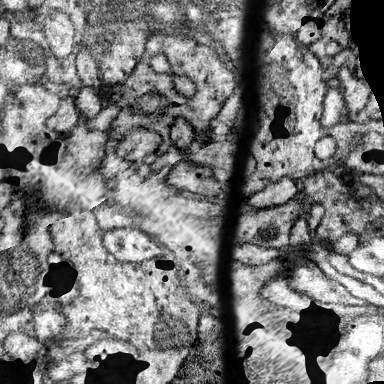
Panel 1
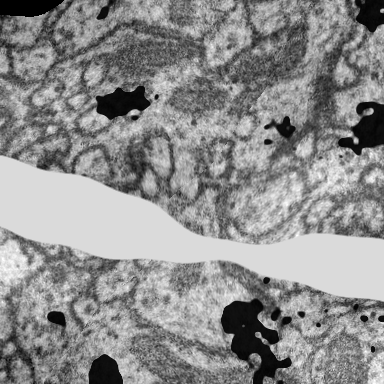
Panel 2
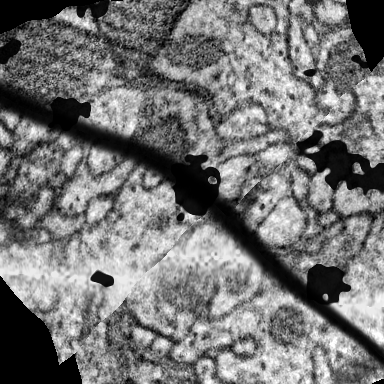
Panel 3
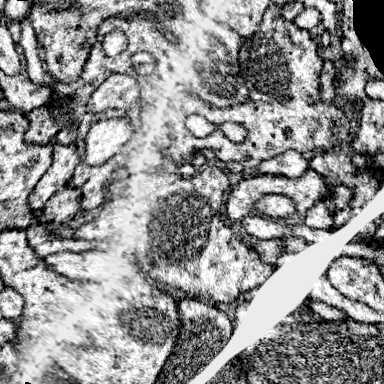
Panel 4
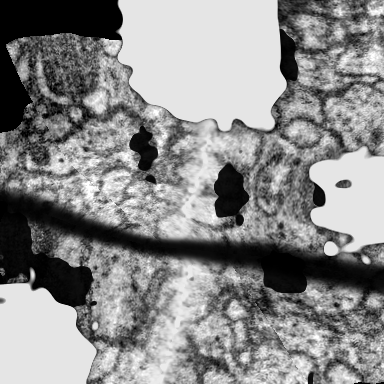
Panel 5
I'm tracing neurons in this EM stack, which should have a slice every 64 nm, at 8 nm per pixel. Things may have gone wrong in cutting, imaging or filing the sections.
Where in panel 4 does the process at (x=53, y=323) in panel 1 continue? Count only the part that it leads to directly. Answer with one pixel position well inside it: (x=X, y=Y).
(x=2, y=330)

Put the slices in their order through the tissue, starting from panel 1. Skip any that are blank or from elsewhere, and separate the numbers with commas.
1, 4, 3, 5, 2

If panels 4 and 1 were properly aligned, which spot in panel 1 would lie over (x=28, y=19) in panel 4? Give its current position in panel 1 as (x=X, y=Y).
(x=91, y=8)

